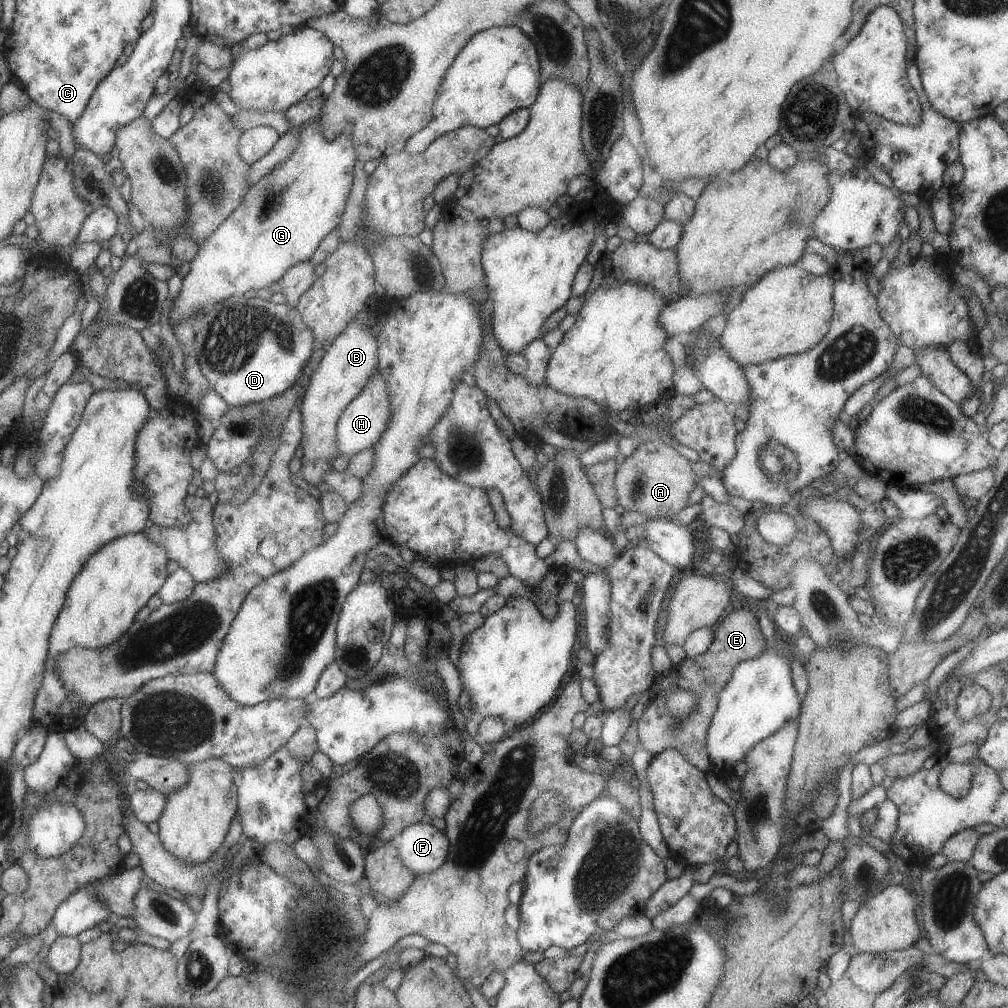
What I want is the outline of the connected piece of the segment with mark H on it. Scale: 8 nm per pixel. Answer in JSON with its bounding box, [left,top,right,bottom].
[336,370,390,458]

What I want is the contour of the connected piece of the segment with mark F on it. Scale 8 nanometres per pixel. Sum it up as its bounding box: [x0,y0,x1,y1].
[395,821,450,875]

